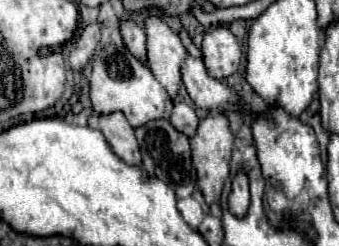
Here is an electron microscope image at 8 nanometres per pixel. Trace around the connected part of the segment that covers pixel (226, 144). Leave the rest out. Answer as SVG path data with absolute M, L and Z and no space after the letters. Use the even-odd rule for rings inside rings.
M210 113L206 119L200 121L200 127L196 135L190 139L192 145L192 163L196 167L196 183L204 195L204 201L208 205L220 201L220 193L224 187L224 181L230 173L230 153L232 153L234 135L228 127L228 117L224 113Z

